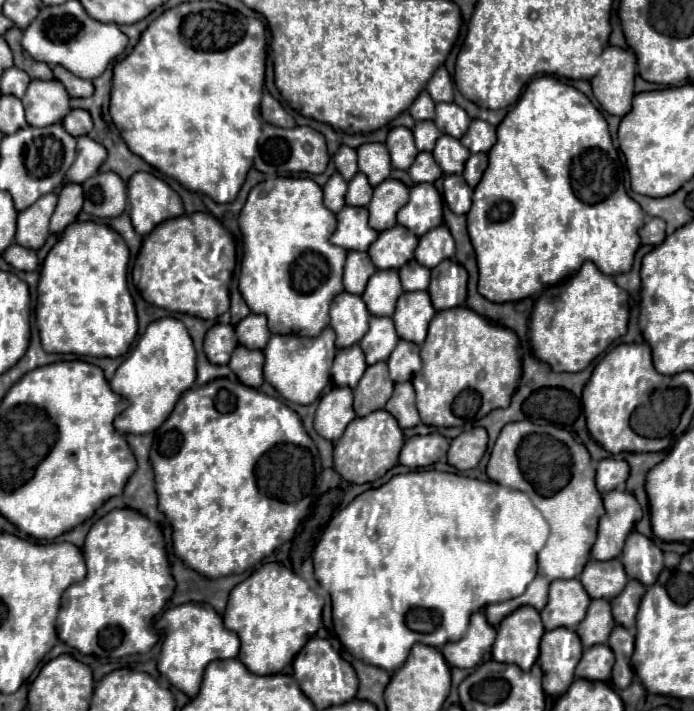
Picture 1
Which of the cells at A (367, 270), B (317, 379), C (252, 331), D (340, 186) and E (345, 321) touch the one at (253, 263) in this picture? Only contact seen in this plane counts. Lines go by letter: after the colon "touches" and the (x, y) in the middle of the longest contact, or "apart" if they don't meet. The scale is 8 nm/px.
A: touches (343, 270)
B: touches (286, 334)
C: touches (266, 320)
D: touches (325, 205)
E: touches (329, 308)

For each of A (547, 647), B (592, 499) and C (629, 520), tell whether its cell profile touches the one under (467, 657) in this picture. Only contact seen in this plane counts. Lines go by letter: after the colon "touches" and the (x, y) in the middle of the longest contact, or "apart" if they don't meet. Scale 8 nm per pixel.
A: apart
B: touches (488, 621)
C: apart

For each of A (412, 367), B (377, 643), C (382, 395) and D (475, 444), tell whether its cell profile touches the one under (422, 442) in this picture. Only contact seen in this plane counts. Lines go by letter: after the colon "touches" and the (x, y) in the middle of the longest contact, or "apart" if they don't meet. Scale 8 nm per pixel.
A: apart
B: touches (421, 468)
C: apart
D: touches (447, 450)

